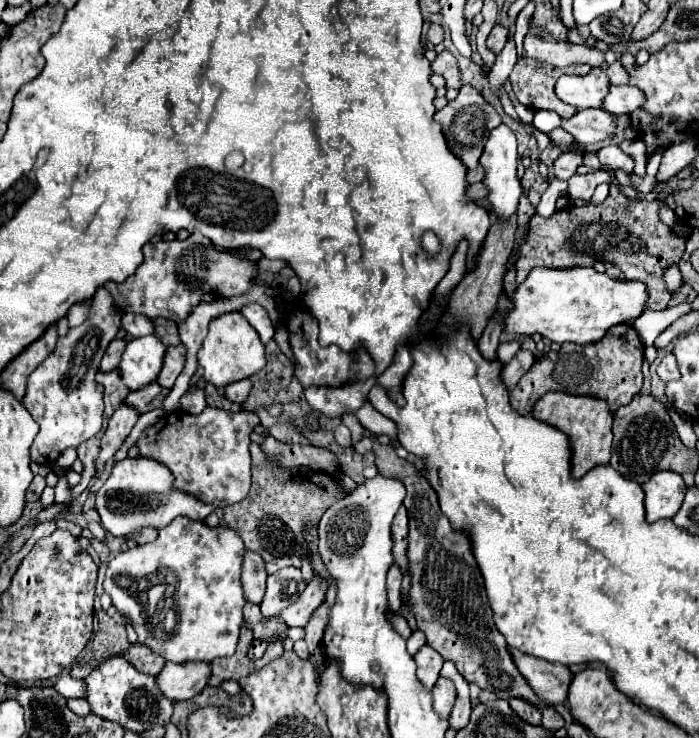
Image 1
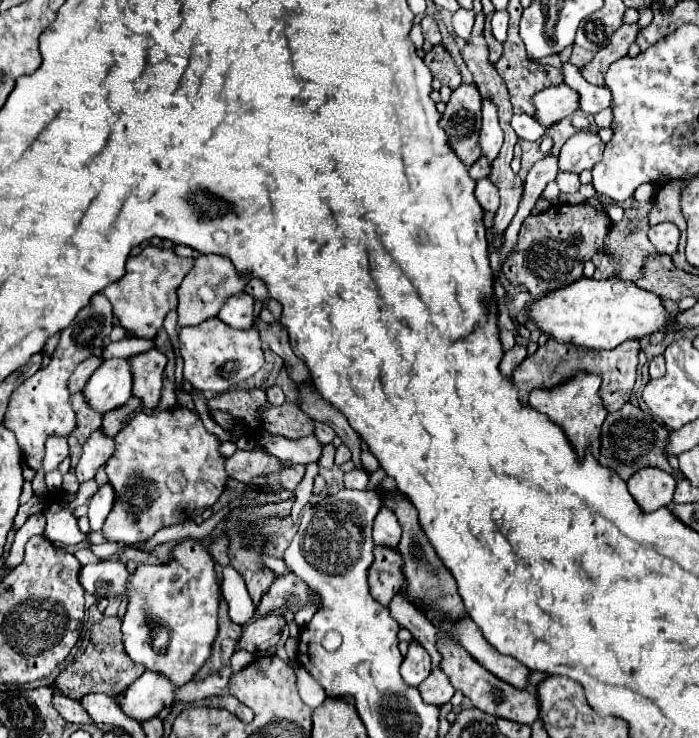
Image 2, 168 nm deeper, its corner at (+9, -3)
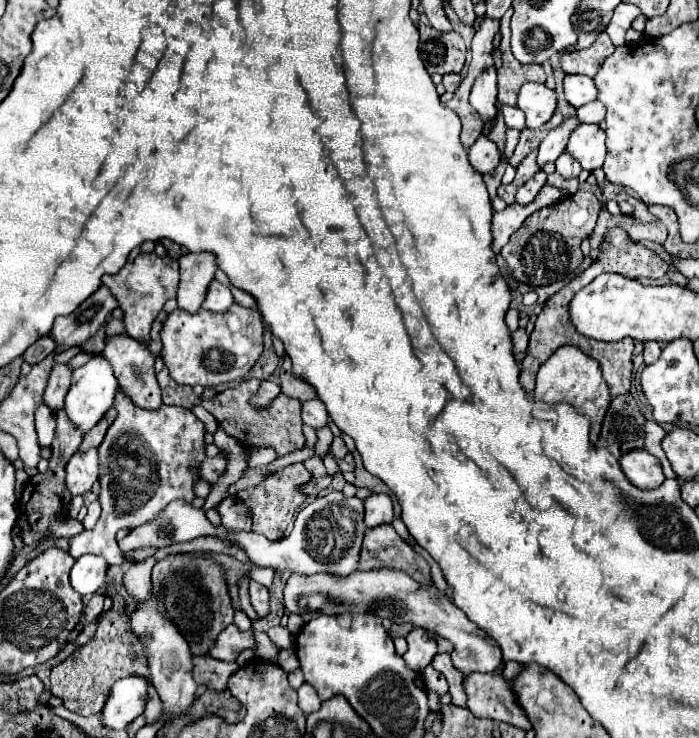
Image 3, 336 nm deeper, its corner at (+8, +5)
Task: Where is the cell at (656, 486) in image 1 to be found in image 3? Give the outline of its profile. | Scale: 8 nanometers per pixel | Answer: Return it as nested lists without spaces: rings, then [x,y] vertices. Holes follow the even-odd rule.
[[[632,449],[624,453],[618,461],[624,475],[640,489],[654,489],[664,481],[660,461],[646,449]]]

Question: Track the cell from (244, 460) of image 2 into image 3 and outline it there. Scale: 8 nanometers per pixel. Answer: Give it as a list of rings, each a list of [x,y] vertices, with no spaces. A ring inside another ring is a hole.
[[[218,453],[218,455],[212,457],[212,459],[204,459],[204,461],[196,467],[196,473],[198,473],[200,479],[212,483],[212,481],[216,481],[216,479],[224,473],[224,469],[226,469],[226,457],[224,457],[224,453]]]

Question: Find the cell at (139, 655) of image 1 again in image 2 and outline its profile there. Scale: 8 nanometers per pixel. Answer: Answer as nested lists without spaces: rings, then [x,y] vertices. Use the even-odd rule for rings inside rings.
[[[105,617],[91,627],[91,643],[85,649],[85,653],[81,655],[81,659],[75,659],[73,663],[69,663],[55,679],[55,683],[63,691],[63,695],[77,699],[77,701],[85,693],[115,695],[115,693],[121,693],[123,689],[127,689],[145,671],[143,665],[131,661],[131,657],[125,653],[119,633],[121,633],[121,621],[117,617]]]

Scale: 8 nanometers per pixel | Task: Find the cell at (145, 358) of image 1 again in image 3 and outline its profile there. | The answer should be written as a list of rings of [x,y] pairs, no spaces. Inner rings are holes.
[[[96,355],[88,363],[84,363],[82,367],[74,369],[70,389],[64,397],[64,411],[70,419],[70,423],[80,433],[86,435],[104,417],[104,413],[112,407],[112,401],[114,401],[114,395],[116,395],[118,389],[120,387],[118,387],[118,381],[116,381],[114,373],[112,373],[112,365],[102,355]]]

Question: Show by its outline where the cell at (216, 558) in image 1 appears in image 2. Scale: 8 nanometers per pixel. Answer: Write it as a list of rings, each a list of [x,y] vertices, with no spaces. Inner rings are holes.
[[[185,539],[183,543],[175,545],[171,551],[171,561],[163,565],[139,565],[133,573],[129,573],[127,565],[119,559],[99,561],[93,565],[85,565],[81,569],[79,581],[85,591],[97,597],[111,597],[121,595],[127,597],[127,613],[123,619],[123,645],[127,655],[135,661],[145,665],[151,671],[163,673],[171,679],[171,683],[185,685],[193,679],[197,669],[211,657],[215,639],[219,635],[219,603],[221,603],[221,581],[215,569],[213,555],[205,549],[203,541],[199,539]]]

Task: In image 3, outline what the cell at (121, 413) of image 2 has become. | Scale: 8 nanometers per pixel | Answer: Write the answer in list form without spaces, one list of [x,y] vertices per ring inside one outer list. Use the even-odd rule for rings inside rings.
[[[112,411],[110,413],[106,413],[102,419],[100,419],[100,423],[96,423],[94,425],[94,429],[92,431],[88,431],[86,435],[84,435],[84,441],[82,441],[82,445],[78,447],[78,451],[80,453],[84,453],[84,451],[88,451],[88,449],[92,449],[92,447],[98,447],[100,445],[100,441],[104,439],[104,433],[108,431],[108,425],[112,423]]]

